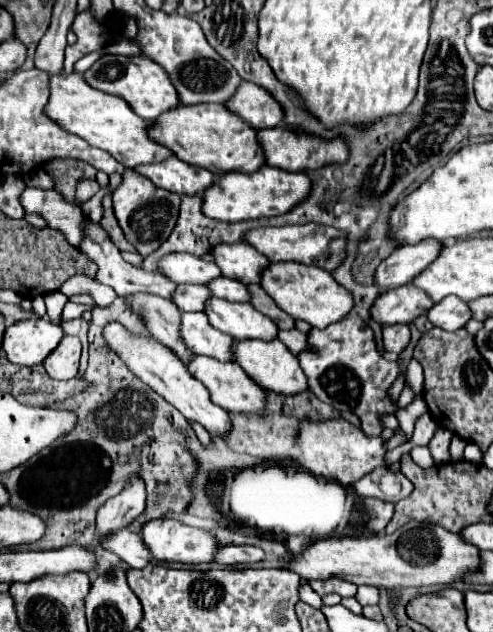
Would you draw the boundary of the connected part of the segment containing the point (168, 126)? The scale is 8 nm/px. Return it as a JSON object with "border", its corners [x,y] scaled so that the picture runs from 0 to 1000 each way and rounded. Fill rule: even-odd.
{"border":[[[359,166],[331,179],[302,198],[306,223],[351,239],[367,255],[412,264],[428,274],[497,271],[513,274],[538,261],[529,233],[521,229],[521,207],[505,204],[481,182],[465,179],[452,166]]]}

